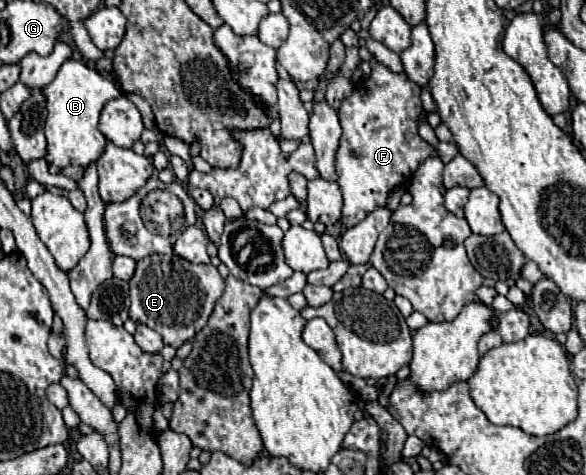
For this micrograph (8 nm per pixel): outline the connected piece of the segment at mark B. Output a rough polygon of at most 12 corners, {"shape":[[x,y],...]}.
{"shape":[[65,61],[47,95],[49,165],[87,167],[105,149],[97,129],[119,87]]}

